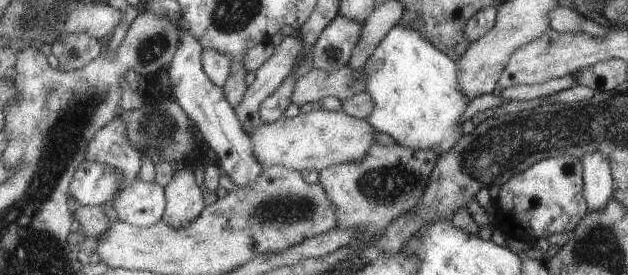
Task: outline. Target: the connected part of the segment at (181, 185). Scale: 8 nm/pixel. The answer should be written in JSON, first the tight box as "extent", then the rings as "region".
{"extent":[161,168,204,229],"region":[[[176,168],[164,190],[165,212],[161,221],[180,229],[201,216],[200,210],[204,208],[202,190],[194,184],[194,176],[188,168]]]}

